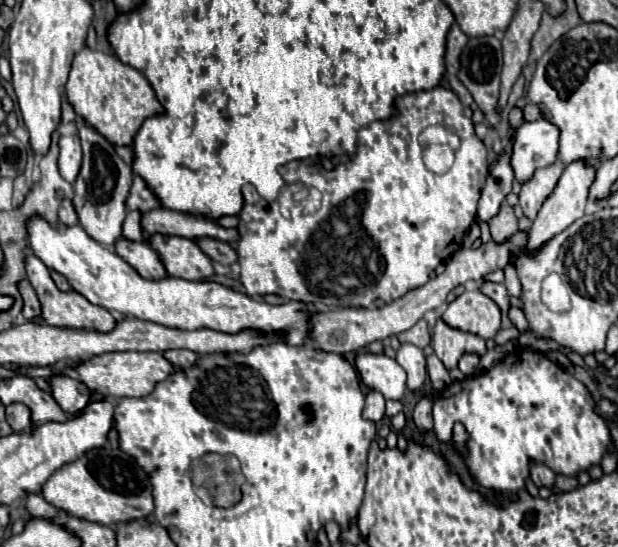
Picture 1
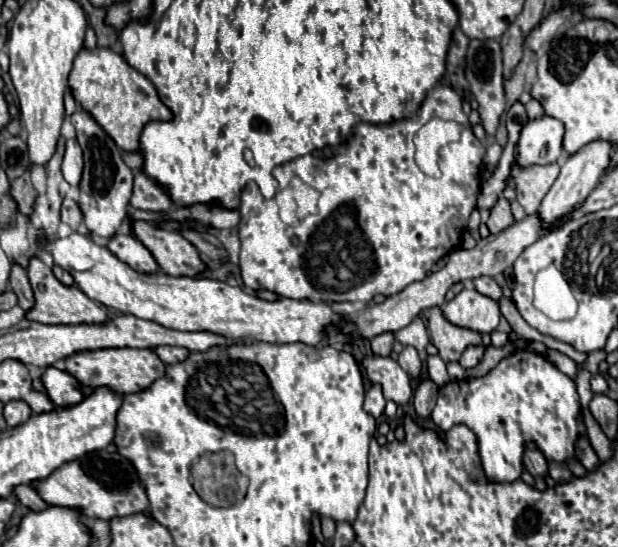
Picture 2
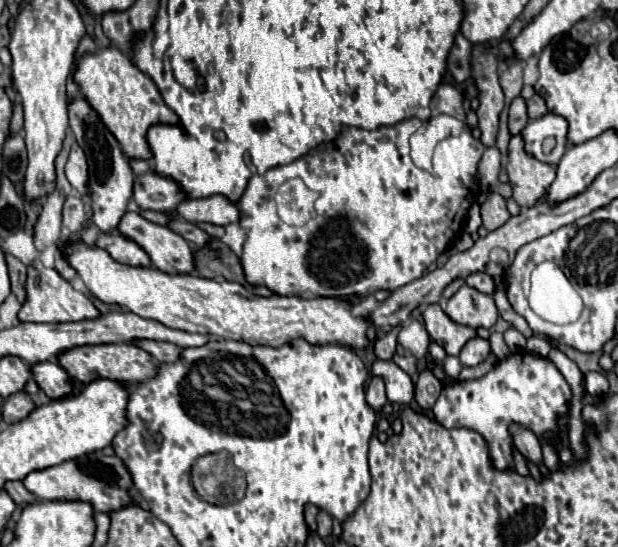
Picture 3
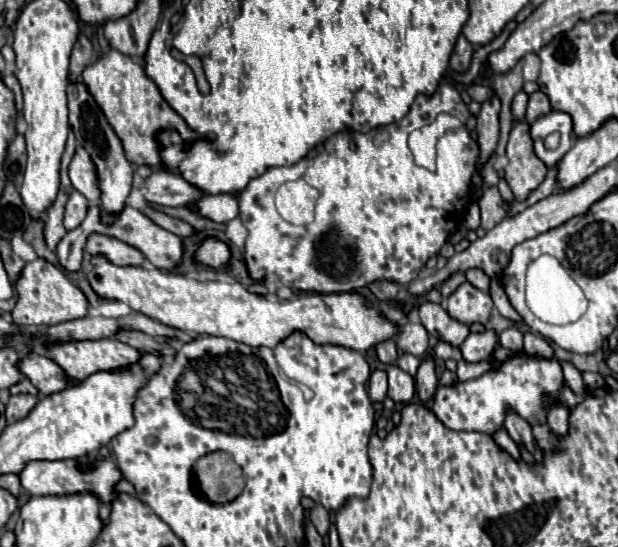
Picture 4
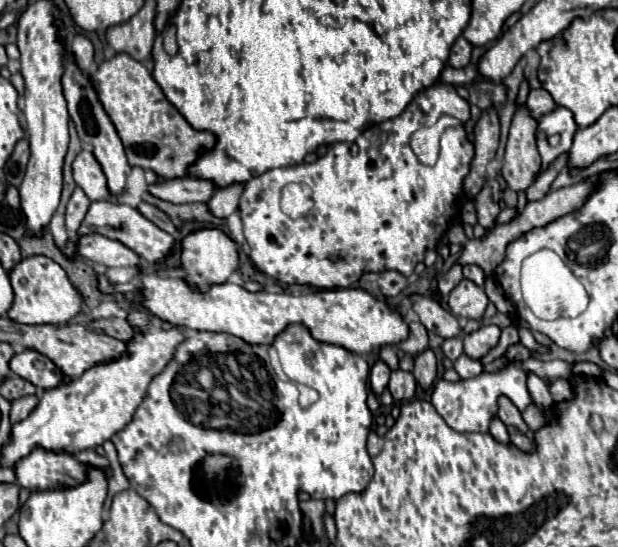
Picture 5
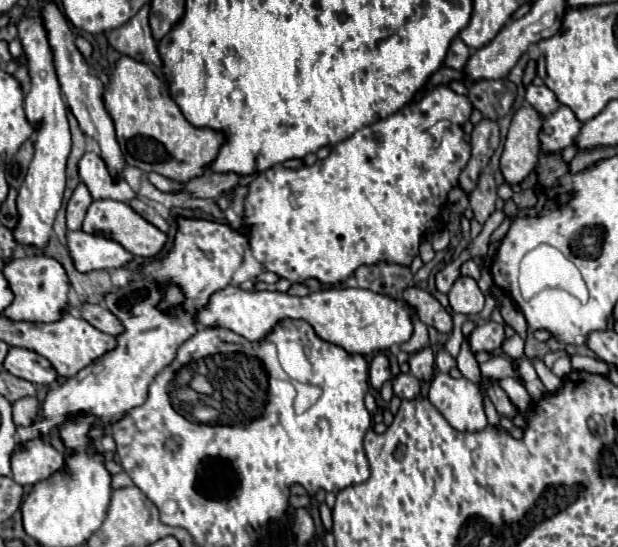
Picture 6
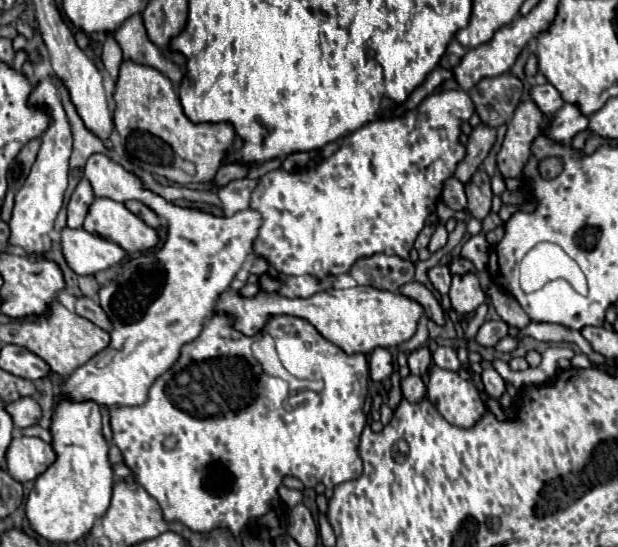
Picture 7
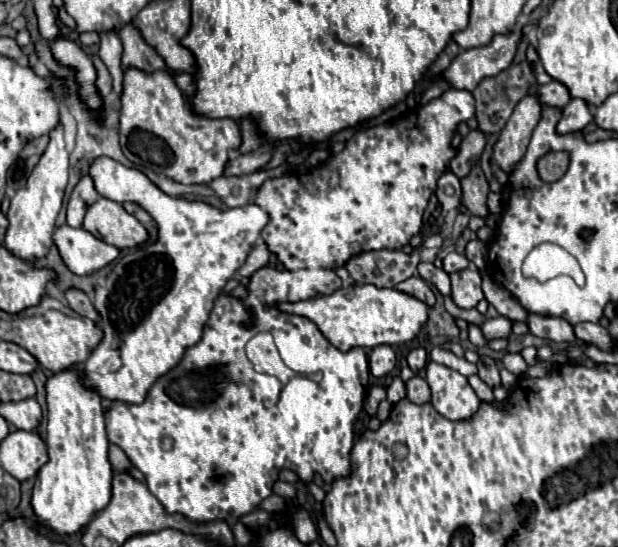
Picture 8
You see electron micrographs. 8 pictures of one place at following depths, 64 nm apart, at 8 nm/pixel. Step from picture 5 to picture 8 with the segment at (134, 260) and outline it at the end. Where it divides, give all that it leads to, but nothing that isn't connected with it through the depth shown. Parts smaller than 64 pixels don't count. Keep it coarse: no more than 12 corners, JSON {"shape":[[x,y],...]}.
{"shape":[[64,224],[52,238],[68,270],[92,274],[118,258],[114,246]]}

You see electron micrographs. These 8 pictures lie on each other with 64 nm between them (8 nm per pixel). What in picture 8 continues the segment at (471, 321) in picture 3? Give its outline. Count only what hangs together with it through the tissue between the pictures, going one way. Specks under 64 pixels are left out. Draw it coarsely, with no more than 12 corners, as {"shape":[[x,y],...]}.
{"shape":[[468,266],[450,274],[452,300],[474,308],[482,298],[480,272]]}

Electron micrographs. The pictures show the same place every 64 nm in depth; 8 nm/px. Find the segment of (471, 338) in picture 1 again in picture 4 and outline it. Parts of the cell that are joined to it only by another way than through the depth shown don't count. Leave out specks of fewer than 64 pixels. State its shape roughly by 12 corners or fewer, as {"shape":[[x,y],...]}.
{"shape":[[420,304],[420,320],[432,336],[460,346],[468,326],[440,304]]}

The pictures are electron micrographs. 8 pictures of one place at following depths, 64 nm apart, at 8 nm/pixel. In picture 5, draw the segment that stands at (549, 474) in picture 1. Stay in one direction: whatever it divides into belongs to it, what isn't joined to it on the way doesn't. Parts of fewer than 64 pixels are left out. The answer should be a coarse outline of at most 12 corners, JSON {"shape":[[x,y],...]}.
{"shape":[[506,396],[498,400],[498,418],[528,432],[526,422]]}

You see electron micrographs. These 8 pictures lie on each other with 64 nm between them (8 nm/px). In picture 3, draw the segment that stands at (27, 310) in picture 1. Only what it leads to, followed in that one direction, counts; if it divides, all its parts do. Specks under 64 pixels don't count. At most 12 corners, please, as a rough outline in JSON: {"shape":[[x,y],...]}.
{"shape":[[6,254],[12,294],[20,302],[26,298],[26,264]]}

